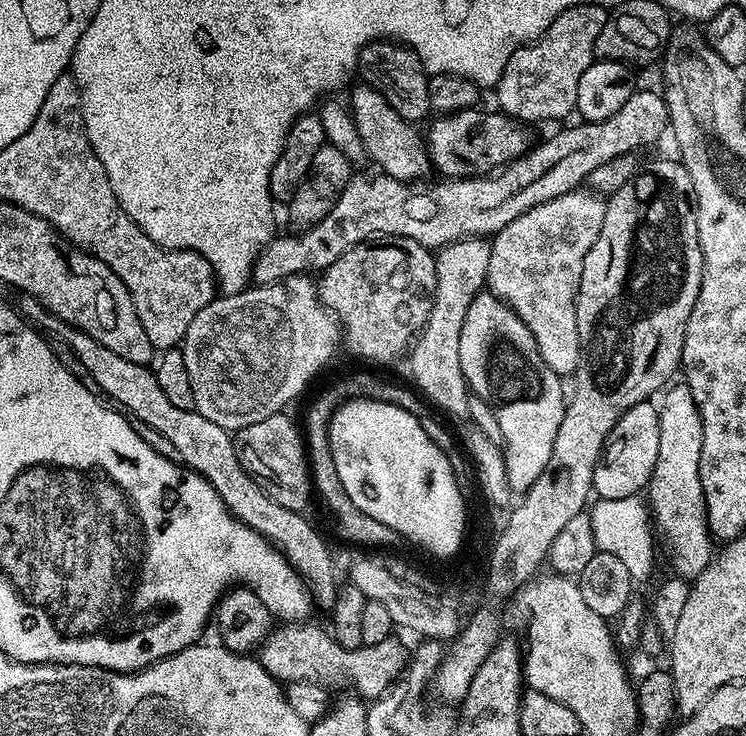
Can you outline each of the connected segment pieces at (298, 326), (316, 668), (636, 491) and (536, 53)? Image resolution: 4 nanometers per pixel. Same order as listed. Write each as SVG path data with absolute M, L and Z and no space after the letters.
M311 275L291 276L285 280L279 280L273 284L261 284L249 286L243 292L233 296L217 295L211 300L190 322L182 341L182 351L186 358L186 374L190 374L190 386L194 390L195 411L202 414L202 418L210 418L210 422L229 430L239 430L250 426L254 422L262 422L262 418L270 418L275 412L284 412L291 400L296 400L304 392L304 387L327 366L336 352L336 344L341 343L342 329L335 319L330 315L327 308L320 302L317 285Z
M284 622L273 627L264 643L258 649L260 665L275 680L281 682L300 681L323 686L351 690L355 695L371 702L383 696L390 685L408 666L409 649L404 649L389 638L377 644L365 644L359 648L344 648L329 631L319 628L313 622Z
M643 400L638 402L638 406L630 406L630 410L618 418L614 430L610 430L604 440L604 448L600 451L600 460L592 478L592 491L599 499L640 496L647 489L658 462L659 413L659 407L652 400Z
M586 2L582 6L570 6L530 44L516 49L502 70L500 81L494 85L499 111L513 120L560 120L573 115L578 102L578 78L582 70L590 66L596 51L594 42L606 26L610 12L600 4Z

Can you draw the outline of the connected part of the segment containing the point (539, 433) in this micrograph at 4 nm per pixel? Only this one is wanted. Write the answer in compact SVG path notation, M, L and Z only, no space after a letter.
M481 290L477 293L473 301L470 302L470 308L466 310L466 318L462 322L462 338L458 342L458 354L462 358L462 374L466 378L471 395L491 403L492 409L497 416L498 425L501 426L502 438L504 439L502 447L504 449L504 461L506 462L508 481L510 482L513 493L523 494L528 491L528 488L534 482L534 478L538 478L538 474L542 474L542 470L546 470L546 462L550 462L550 450L554 450L554 437L558 434L558 426L562 426L562 418L564 417L566 388L565 385L564 388L560 385L563 384L562 378L554 370L550 370L550 366L546 366L546 362L542 362L540 352L536 349L536 343L530 334L530 330L514 314L514 310L487 290Z

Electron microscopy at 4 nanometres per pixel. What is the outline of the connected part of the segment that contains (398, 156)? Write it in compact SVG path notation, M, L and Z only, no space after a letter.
M360 82L352 92L352 104L350 111L352 120L358 128L358 138L362 138L365 157L377 164L379 171L386 176L393 176L396 180L407 180L409 182L420 182L430 171L428 149L421 133L416 133L411 123L403 120L395 110L374 90L370 85Z

